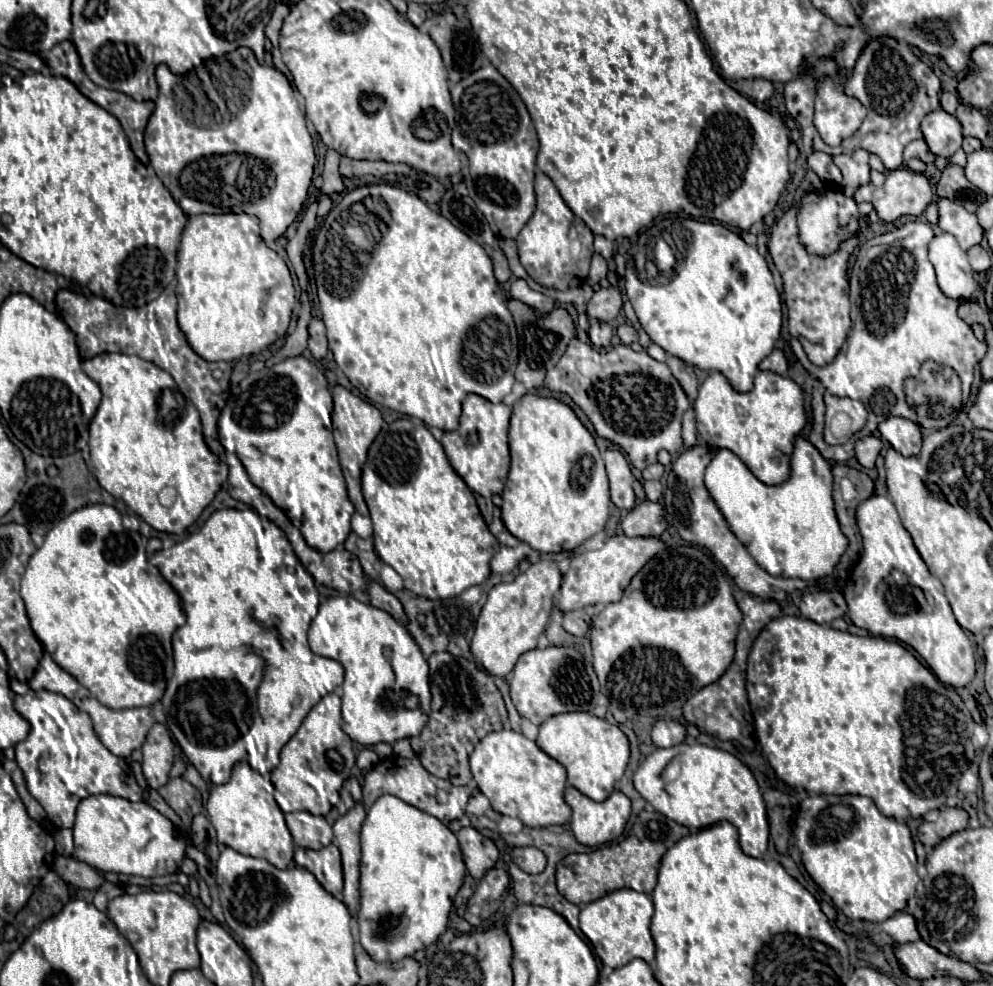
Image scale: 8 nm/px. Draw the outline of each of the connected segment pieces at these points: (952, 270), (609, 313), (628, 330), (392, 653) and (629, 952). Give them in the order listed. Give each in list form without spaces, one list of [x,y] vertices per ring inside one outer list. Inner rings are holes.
[[[938,231],[934,235],[934,239],[930,241],[928,245],[928,259],[930,263],[934,265],[934,271],[936,271],[936,277],[938,277],[938,285],[942,289],[942,293],[950,299],[970,299],[970,295],[974,293],[976,289],[976,281],[974,281],[974,273],[970,269],[970,263],[968,263],[968,255],[966,251],[960,249],[958,241],[950,235],[950,233],[942,233]]]
[[[616,287],[596,291],[588,301],[588,317],[610,323],[622,311],[622,297]]]
[[[624,323],[624,325],[618,327],[618,337],[620,337],[620,341],[622,341],[624,345],[630,345],[630,343],[638,341],[638,331],[636,331],[632,325]]]
[[[352,595],[330,597],[320,605],[318,615],[312,619],[312,625],[308,629],[308,643],[316,655],[336,659],[344,665],[344,693],[341,696],[342,729],[350,739],[362,745],[376,745],[382,741],[394,743],[404,737],[414,737],[424,729],[430,709],[428,663],[422,657],[420,647],[408,635],[406,627],[392,619],[388,613],[362,603]]]
[[[618,889],[588,903],[580,911],[580,931],[590,939],[596,955],[608,967],[618,969],[636,957],[644,959],[646,963],[652,963],[656,951],[656,945],[650,935],[652,915],[654,907],[650,895],[638,893],[634,889]]]

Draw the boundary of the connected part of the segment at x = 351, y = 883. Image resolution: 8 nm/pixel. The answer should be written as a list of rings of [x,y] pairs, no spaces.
[[[356,803],[346,815],[338,817],[332,825],[334,843],[342,853],[344,867],[344,903],[356,911],[360,899],[360,827],[366,817],[366,809],[362,803]]]

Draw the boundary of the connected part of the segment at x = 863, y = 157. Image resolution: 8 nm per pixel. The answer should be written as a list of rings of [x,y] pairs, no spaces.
[[[858,149],[850,155],[836,155],[834,157],[834,163],[838,165],[838,169],[842,171],[844,175],[844,181],[842,181],[842,191],[844,195],[852,197],[854,191],[868,183],[870,181],[870,167],[868,167],[868,151],[864,149]]]

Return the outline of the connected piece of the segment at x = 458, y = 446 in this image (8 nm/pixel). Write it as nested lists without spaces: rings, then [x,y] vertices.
[[[470,394],[462,403],[462,417],[456,431],[448,431],[442,437],[442,447],[448,455],[454,471],[466,481],[466,485],[490,499],[496,493],[502,493],[508,469],[510,469],[510,451],[508,451],[508,423],[512,409],[504,403],[490,403],[480,395]]]

